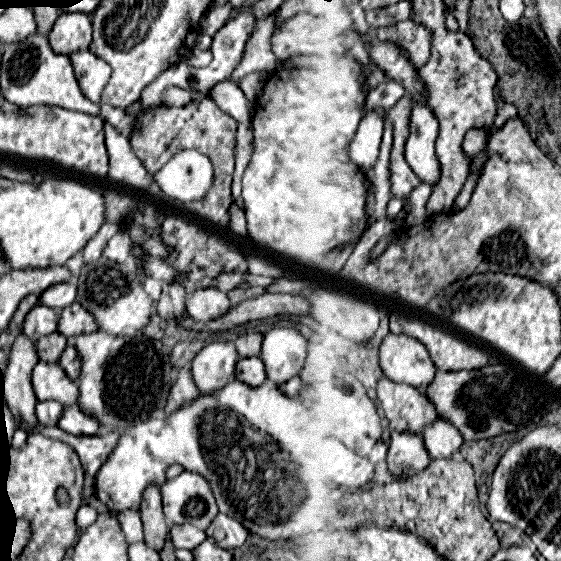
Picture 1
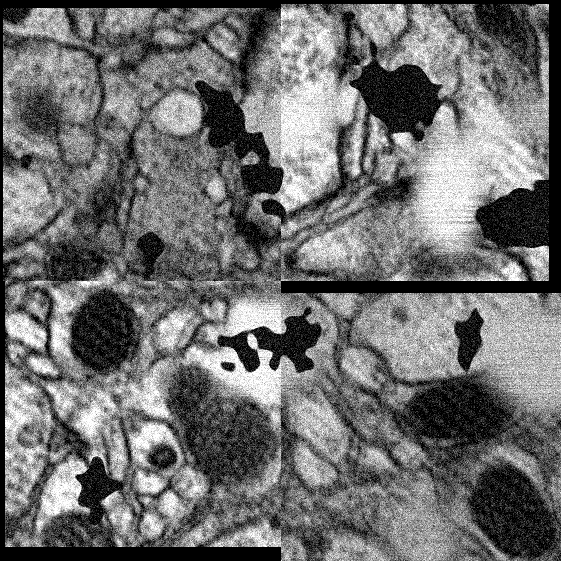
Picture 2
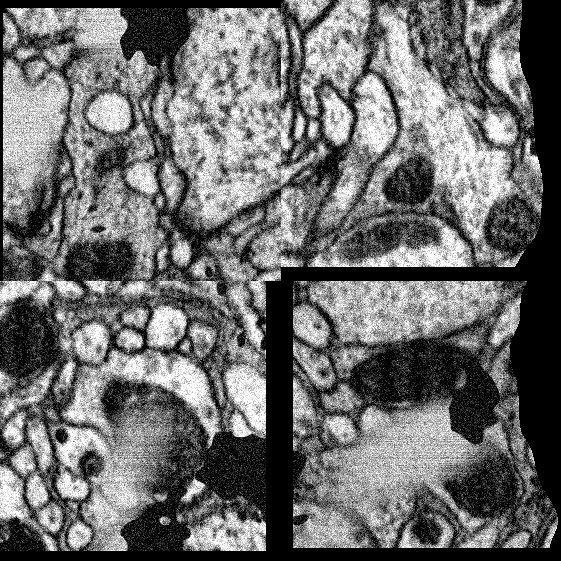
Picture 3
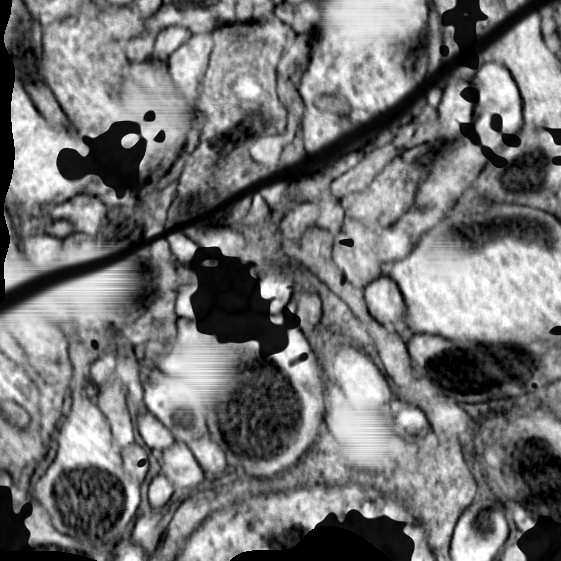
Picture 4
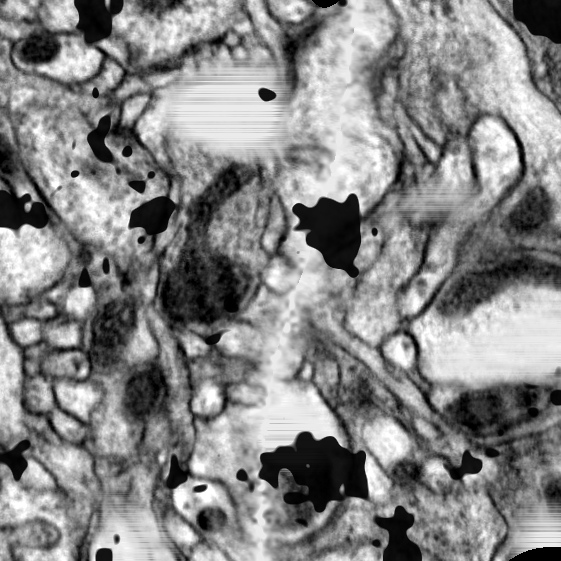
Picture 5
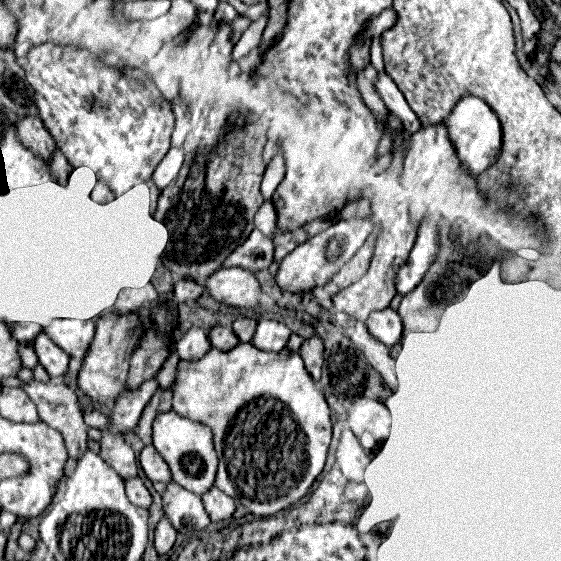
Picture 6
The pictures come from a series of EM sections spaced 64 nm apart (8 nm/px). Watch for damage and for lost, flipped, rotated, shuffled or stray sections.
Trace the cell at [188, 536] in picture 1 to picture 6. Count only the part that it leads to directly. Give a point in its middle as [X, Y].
[154, 465]

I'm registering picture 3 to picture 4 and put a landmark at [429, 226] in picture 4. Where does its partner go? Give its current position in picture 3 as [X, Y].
[321, 246]

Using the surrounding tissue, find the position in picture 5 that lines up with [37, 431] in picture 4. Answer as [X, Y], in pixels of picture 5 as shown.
[67, 545]

